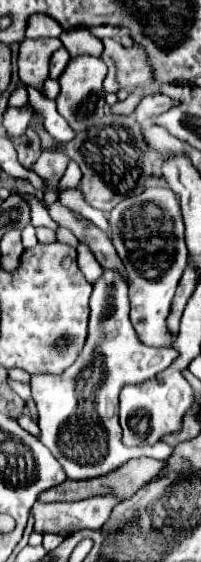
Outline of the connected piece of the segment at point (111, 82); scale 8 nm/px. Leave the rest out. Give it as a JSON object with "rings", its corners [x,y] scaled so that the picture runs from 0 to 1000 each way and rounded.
{"rings":[[[507,69],[517,94],[507,109],[537,119],[517,144],[527,162],[597,162],[627,155],[697,155],[756,144],[756,116],[706,80],[617,84],[567,69]]]}

